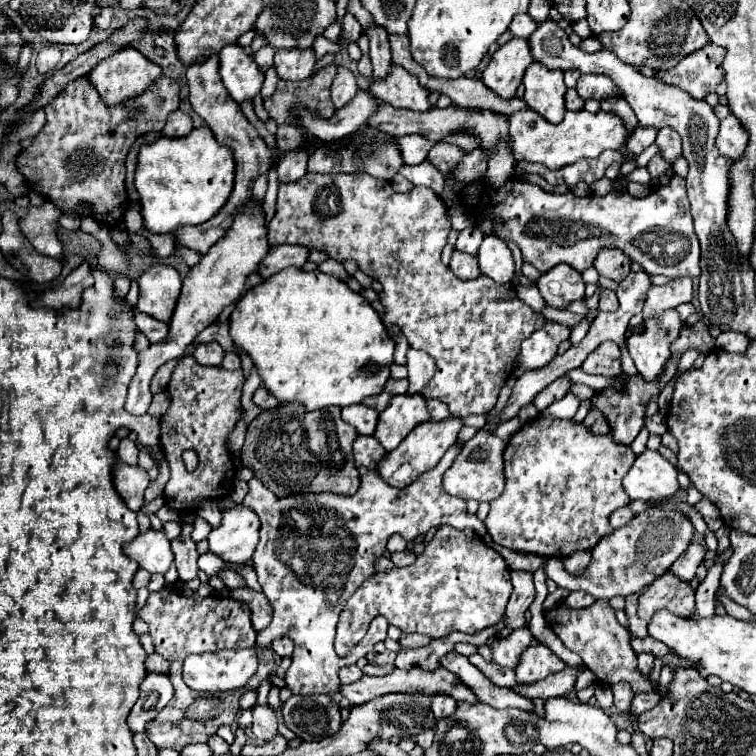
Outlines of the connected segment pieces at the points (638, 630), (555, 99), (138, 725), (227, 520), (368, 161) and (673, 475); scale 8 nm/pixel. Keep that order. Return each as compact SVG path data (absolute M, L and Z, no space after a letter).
M663 573L641 593L631 593L627 599L627 619L633 637L647 637L647 623L657 609L669 609L679 617L691 617L695 613L695 589L689 581L673 577L673 573Z
M531 63L523 77L525 103L551 123L561 123L565 117L565 83L563 71L549 71L541 63Z
M149 673L139 685L139 699L133 705L127 725L133 733L145 731L145 723L149 723L173 697L173 685L163 673Z
M233 505L221 511L223 519L221 525L217 529L213 529L209 533L209 551L219 555L223 561L227 563L235 563L235 565L247 565L253 557L253 551L257 547L259 541L259 517L253 509L245 507L245 505Z
M365 125L361 129L361 139L355 139L355 143L349 145L349 149L341 149L339 151L327 151L325 147L319 147L311 157L309 157L309 165L307 171L311 173L355 173L355 171L365 171L371 177L381 177L385 181L391 181L397 171L401 169L403 159L401 153L397 149L397 145L393 143L391 135L381 133L379 129L371 129L369 125Z
M645 449L623 479L623 487L631 499L661 501L679 491L677 469L659 451Z

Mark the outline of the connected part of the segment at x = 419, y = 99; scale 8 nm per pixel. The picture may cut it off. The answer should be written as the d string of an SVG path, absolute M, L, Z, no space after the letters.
M393 65L389 77L373 83L369 91L377 99L389 103L395 109L411 109L411 111L433 109L433 105L429 103L429 89L421 87L417 77L409 75L399 65Z

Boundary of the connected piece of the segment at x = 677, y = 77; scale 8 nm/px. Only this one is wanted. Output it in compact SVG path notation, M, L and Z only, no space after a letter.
M709 43L705 49L691 53L677 67L667 71L657 71L657 77L665 85L683 89L695 99L705 99L707 93L713 93L715 87L723 81L721 61L725 59L725 49Z

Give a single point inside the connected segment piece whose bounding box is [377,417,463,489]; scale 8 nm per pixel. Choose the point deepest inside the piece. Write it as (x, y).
(421, 450)

